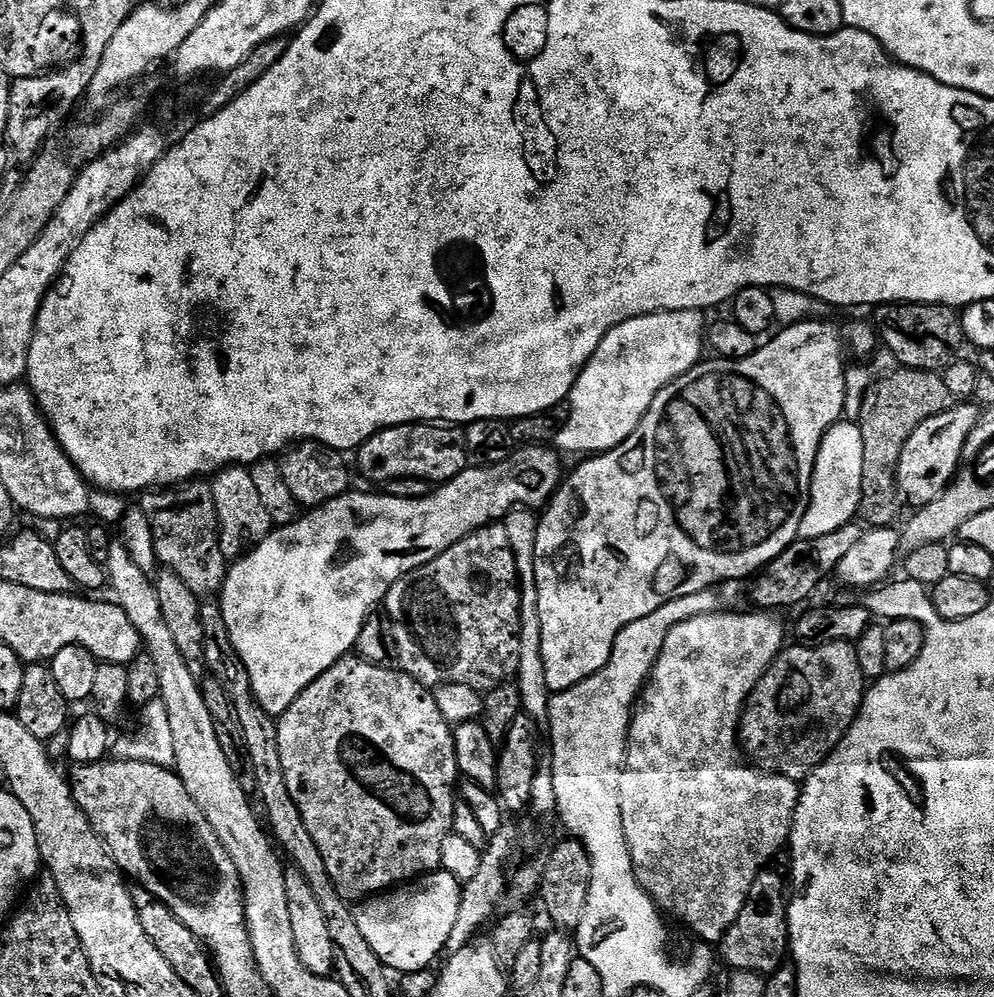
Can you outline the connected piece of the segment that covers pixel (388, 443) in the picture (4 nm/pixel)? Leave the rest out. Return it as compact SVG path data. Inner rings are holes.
M443 422L399 424L393 428L384 428L360 445L355 456L361 474L379 486L385 486L400 477L431 482L453 480L469 467L464 428Z

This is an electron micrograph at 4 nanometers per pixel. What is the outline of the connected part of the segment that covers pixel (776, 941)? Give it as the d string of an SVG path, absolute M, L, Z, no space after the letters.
M765 870L754 878L754 886L748 895L738 922L721 938L718 956L738 972L767 974L778 970L789 955L788 947L788 900L784 896L784 880L773 870Z

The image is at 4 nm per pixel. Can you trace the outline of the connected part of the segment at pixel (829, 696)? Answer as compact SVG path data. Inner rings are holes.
M830 642L817 648L785 647L744 703L738 733L743 755L761 772L772 772L775 776L785 776L797 782L807 780L850 730L856 715L860 713L865 691L866 681L862 666L858 666L855 644Z

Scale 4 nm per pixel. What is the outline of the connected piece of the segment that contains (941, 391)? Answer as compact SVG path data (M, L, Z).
M901 366L890 377L870 386L858 421L862 430L862 490L858 516L868 528L886 528L897 523L896 511L902 505L902 497L896 490L896 467L906 438L910 438L926 418L934 418L934 414L942 414L957 403L943 375L917 372L914 368Z

